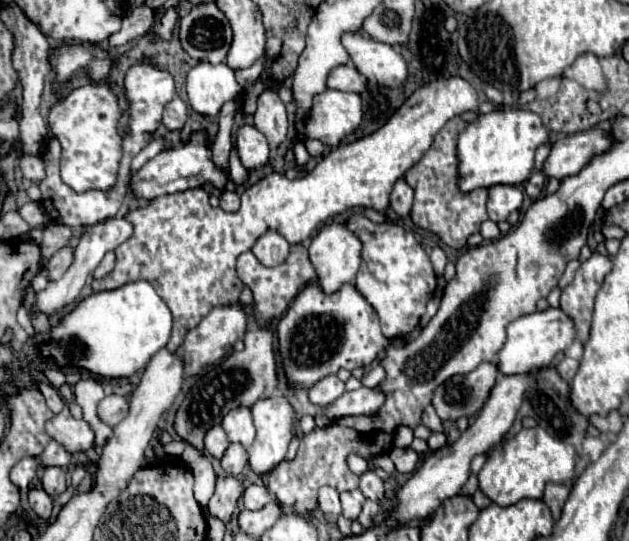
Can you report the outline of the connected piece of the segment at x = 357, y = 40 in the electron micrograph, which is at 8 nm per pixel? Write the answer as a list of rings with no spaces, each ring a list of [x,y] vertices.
[[[363,30],[357,34],[345,34],[341,42],[357,70],[369,82],[399,88],[407,80],[407,64],[393,46],[367,38]]]

